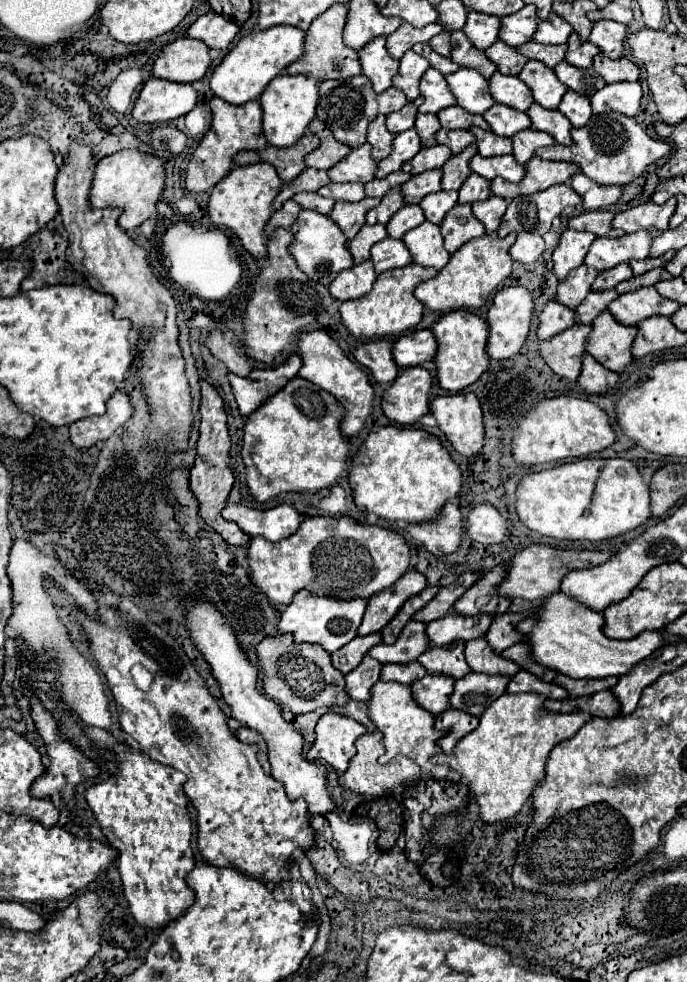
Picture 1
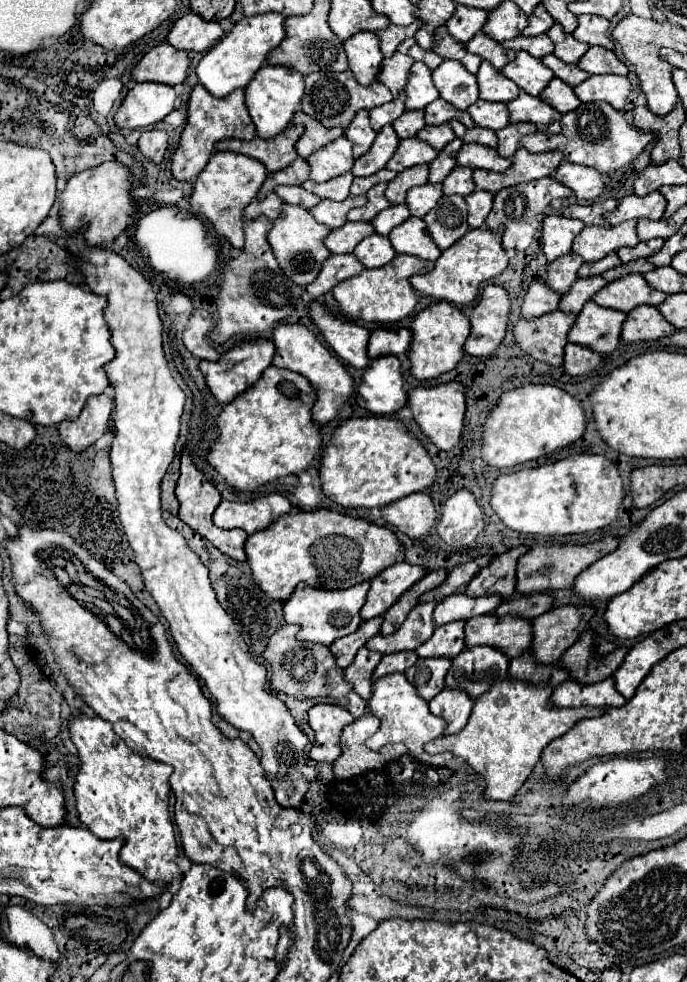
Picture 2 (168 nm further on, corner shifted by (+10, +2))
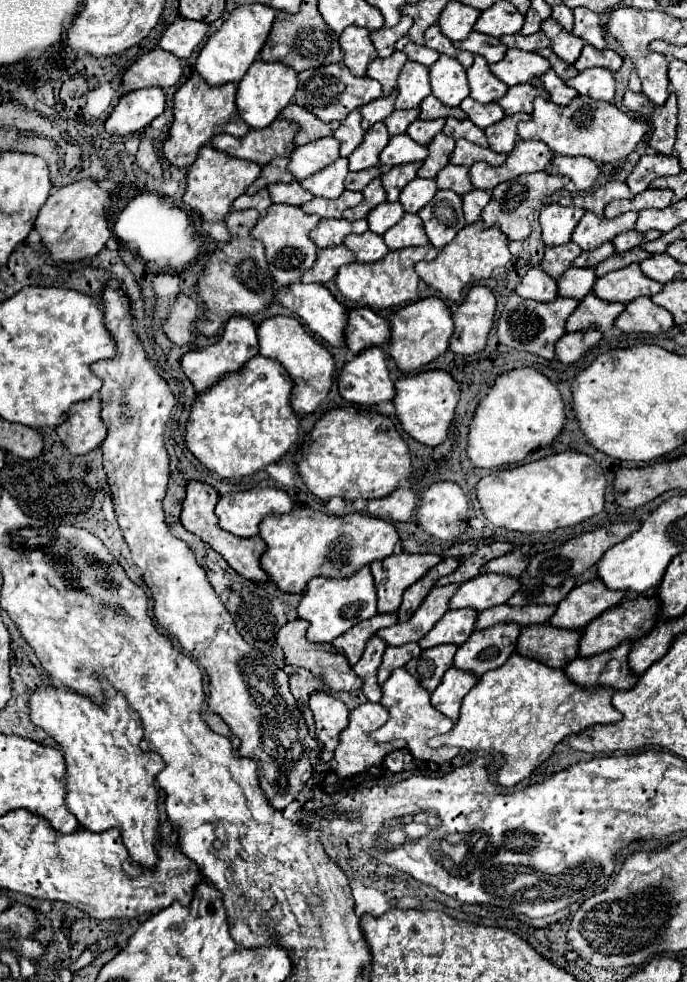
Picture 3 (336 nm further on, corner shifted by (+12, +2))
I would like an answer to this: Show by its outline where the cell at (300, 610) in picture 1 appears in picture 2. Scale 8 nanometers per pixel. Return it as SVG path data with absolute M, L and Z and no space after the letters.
M368 581L358 583L350 589L338 589L338 591L314 589L310 585L298 585L294 595L284 603L284 619L286 619L286 623L296 623L302 627L298 633L298 641L332 645L336 639L354 633L358 629L358 625L362 623L360 609L366 601L368 589L370 589Z

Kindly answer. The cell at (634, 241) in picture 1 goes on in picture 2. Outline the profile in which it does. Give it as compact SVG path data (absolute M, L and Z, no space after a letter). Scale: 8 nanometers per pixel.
M624 221L614 227L594 227L588 225L580 235L576 235L572 249L584 261L602 259L610 251L618 251L620 247L634 247L638 243L636 221Z

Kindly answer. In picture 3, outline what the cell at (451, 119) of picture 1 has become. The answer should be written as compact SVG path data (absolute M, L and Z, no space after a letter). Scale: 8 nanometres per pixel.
M428 95L428 97L422 101L420 109L422 109L422 113L420 113L422 119L440 119L440 117L444 117L444 119L448 119L448 117L468 119L468 115L466 115L460 107L448 107L448 105L444 105L440 99L436 99L434 95Z

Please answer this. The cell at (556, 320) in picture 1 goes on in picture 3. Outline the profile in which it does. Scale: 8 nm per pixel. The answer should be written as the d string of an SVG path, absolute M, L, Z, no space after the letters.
M532 267L524 275L520 285L516 287L516 293L522 299L534 299L540 303L548 303L558 297L558 287L556 287L556 281L548 277L540 267Z

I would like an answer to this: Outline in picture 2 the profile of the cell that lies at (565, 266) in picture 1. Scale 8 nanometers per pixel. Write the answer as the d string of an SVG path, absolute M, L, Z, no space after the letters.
M546 215L544 217L544 255L548 261L570 253L574 237L584 229L584 223L578 219L568 219L564 215Z

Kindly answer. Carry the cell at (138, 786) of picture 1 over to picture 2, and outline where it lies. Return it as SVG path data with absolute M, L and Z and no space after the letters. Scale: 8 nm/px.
M90 713L72 715L68 719L68 731L80 757L80 771L74 783L74 797L76 797L76 809L78 809L80 821L98 839L124 837L126 843L120 851L120 859L126 865L130 865L132 869L138 869L144 877L152 881L172 883L176 877L180 877L180 869L172 861L172 857L176 857L176 837L174 837L174 827L172 827L170 811L168 811L168 791L170 791L168 779L172 775L172 765L134 753L118 735L114 735L112 725L98 715L90 715Z

